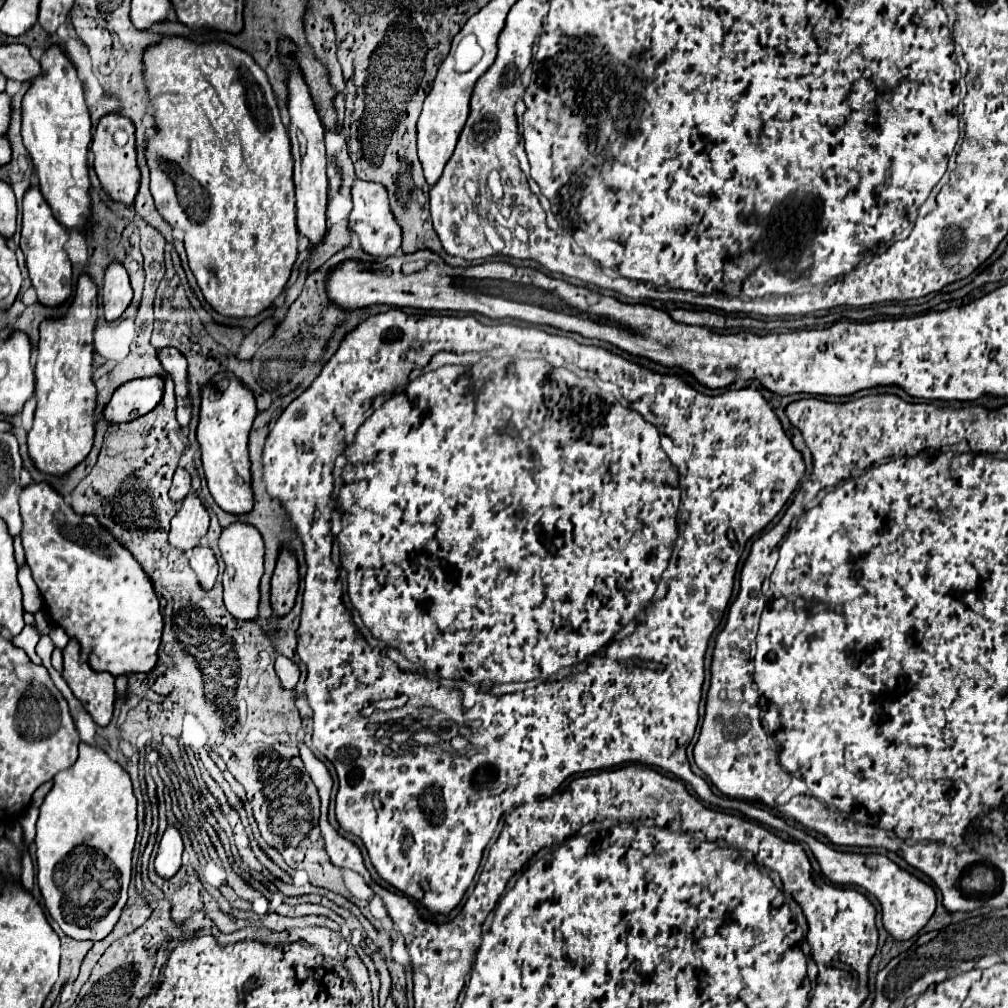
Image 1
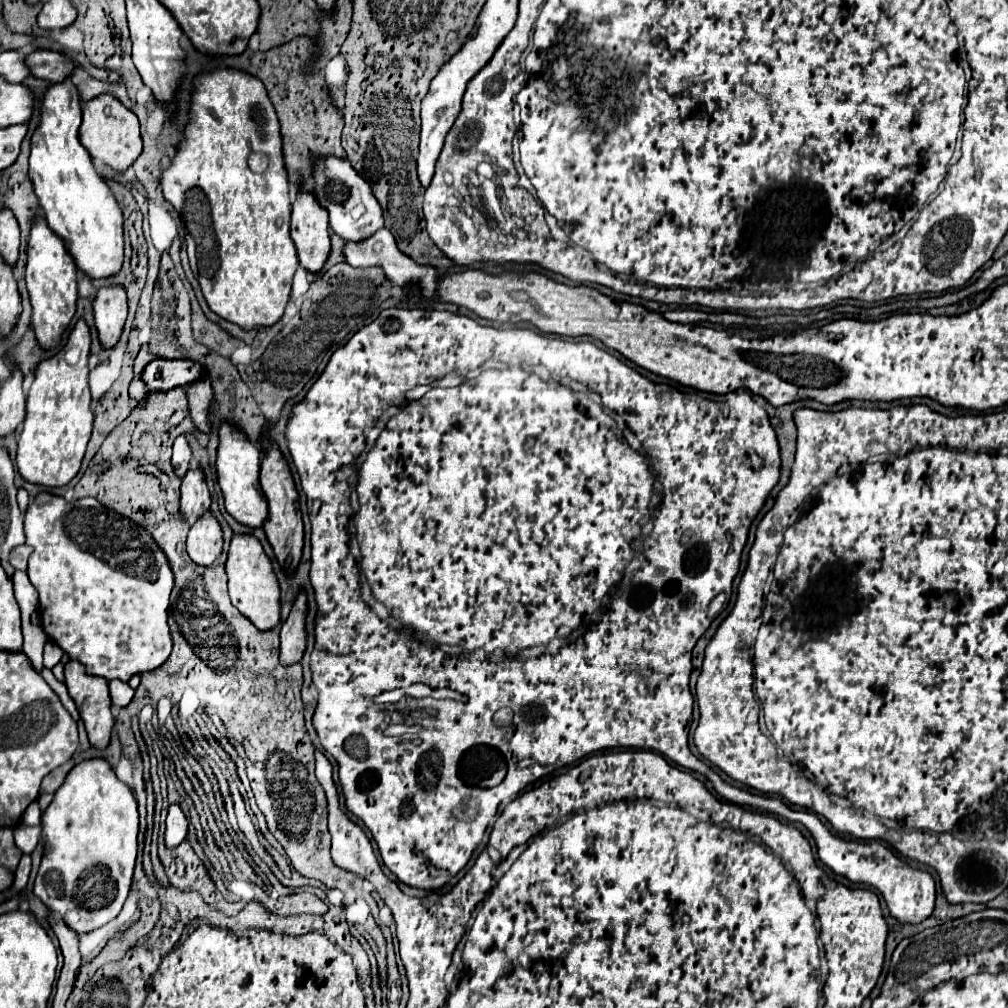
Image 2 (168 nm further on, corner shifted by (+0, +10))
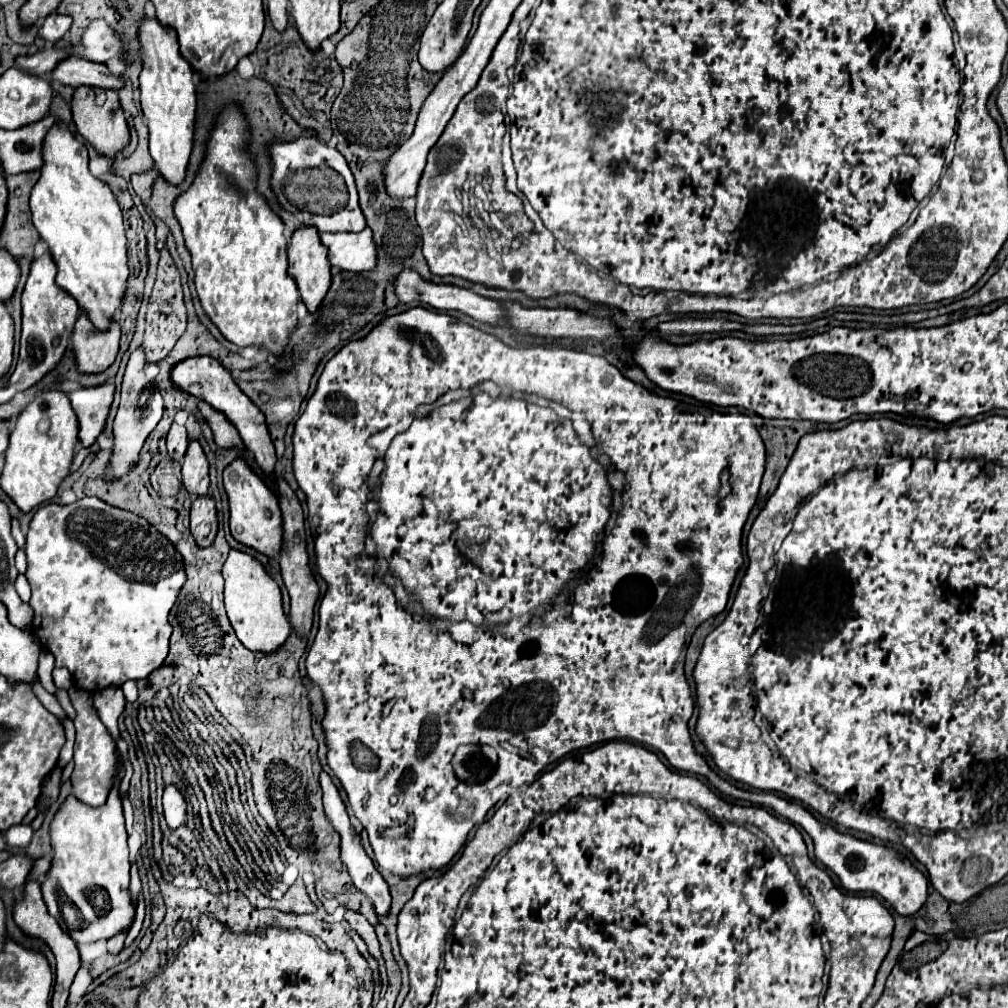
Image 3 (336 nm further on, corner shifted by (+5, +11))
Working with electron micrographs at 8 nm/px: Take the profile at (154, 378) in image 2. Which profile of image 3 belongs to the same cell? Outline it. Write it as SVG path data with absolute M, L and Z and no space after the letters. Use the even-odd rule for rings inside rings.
M192 357L192 359L184 359L178 365L172 367L170 371L170 379L176 387L180 387L182 391L206 401L208 405L212 405L214 409L222 411L238 429L238 433L242 435L242 441L246 443L246 449L254 455L254 461L258 463L262 475L270 475L270 483L274 483L274 467L278 463L274 445L270 441L268 435L268 427L264 421L264 415L260 413L260 409L240 391L240 387L234 383L232 375L228 369L224 369L216 359L212 357Z

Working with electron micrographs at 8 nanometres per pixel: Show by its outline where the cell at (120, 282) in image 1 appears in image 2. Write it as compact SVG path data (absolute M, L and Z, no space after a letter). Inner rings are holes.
M123 286L101 288L93 300L93 318L101 348L113 348L123 332L127 318L127 294Z

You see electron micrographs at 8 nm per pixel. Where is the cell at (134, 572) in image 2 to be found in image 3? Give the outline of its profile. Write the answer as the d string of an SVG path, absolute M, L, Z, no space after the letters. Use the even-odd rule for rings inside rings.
M84 497L74 501L72 505L60 505L60 503L48 503L48 505L40 505L38 511L34 513L32 521L30 521L30 529L26 533L26 557L28 557L28 569L26 569L26 579L32 587L32 599L30 599L30 607L34 609L34 621L30 631L40 639L40 643L56 657L56 667L66 667L72 677L76 687L86 689L90 693L96 693L100 689L106 689L110 685L120 687L124 681L128 679L144 679L148 677L154 669L158 669L166 655L168 655L168 639L172 633L172 625L168 623L168 613L176 601L176 595L180 591L180 587L184 585L184 563L182 563L182 555L174 549L174 545L162 537L144 517L116 509L108 503L104 503L98 497Z

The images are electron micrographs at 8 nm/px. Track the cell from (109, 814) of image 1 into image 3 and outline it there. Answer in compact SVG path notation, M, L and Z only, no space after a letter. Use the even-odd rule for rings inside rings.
M118 785L110 789L110 795L102 807L90 807L78 803L70 793L60 809L54 813L50 823L52 839L52 865L46 879L40 883L44 901L50 915L58 925L76 941L90 943L98 939L110 939L118 931L132 925L134 905L130 901L130 861L128 861L128 833L124 827L124 811L118 793ZM96 897L104 897L106 909L98 907ZM74 905L78 909L84 925L80 929L70 929L66 923L64 907Z

